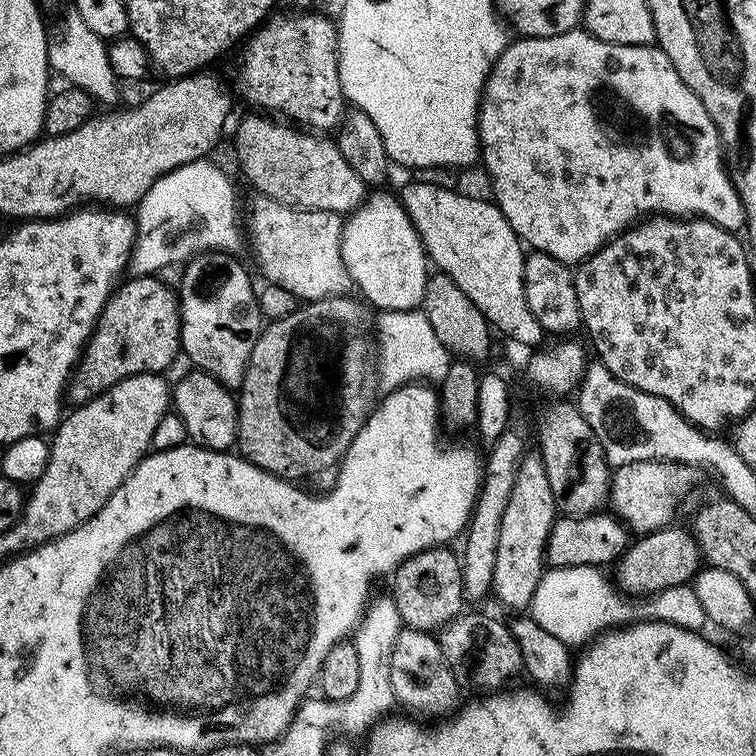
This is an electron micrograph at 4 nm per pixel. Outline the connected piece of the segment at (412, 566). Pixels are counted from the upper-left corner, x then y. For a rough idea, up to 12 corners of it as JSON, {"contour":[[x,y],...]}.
{"contour":[[423,548],[391,573],[395,615],[435,633],[465,607],[461,557]]}

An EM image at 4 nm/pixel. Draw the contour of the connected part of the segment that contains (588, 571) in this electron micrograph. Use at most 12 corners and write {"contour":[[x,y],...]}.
{"contour":[[549,567],[530,605],[554,638],[587,645],[631,621],[599,567]]}

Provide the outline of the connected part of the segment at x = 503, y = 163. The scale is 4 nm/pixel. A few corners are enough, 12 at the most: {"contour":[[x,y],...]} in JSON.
{"contour":[[516,38],[494,203],[569,266],[649,214],[745,227],[660,47]]}

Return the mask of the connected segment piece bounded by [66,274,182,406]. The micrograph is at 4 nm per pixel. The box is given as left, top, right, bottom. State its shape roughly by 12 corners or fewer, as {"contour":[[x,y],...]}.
{"contour":[[159,275],[117,283],[68,377],[89,404],[181,355]]}

